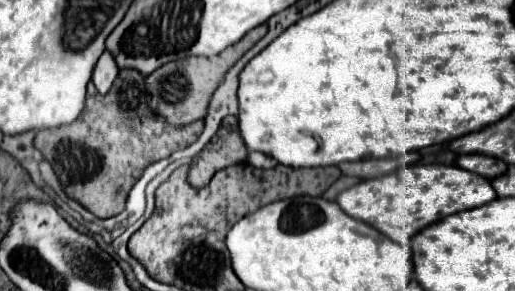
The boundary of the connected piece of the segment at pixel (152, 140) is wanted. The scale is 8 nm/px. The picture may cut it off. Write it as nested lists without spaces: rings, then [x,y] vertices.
[[[121,69],[121,73],[117,75],[117,81],[113,83],[113,87],[109,89],[107,95],[99,95],[97,89],[93,85],[89,85],[85,109],[73,123],[61,125],[55,129],[39,129],[35,135],[35,147],[53,165],[53,169],[69,197],[81,201],[97,217],[113,217],[125,209],[125,201],[127,201],[131,187],[135,185],[135,181],[143,175],[143,171],[151,163],[163,159],[163,157],[169,157],[171,153],[175,153],[179,149],[185,149],[199,137],[201,131],[203,131],[203,121],[195,121],[195,123],[181,125],[181,127],[169,125],[165,121],[165,117],[161,117],[147,105],[145,75],[135,69]]]

